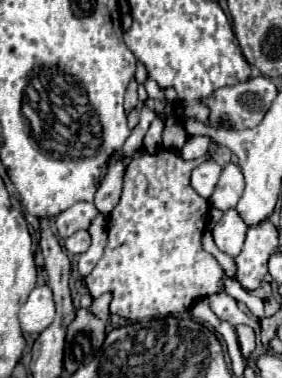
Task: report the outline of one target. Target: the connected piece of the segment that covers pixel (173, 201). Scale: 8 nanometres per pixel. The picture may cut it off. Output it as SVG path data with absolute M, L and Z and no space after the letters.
M145 147L137 149L135 155L131 157L131 161L127 163L125 167L125 173L123 173L123 193L121 193L121 199L119 203L115 205L115 209L109 213L109 221L107 221L107 247L105 247L105 253L101 257L101 261L95 265L95 269L85 277L87 281L87 289L93 297L99 297L103 293L111 293L113 299L111 299L111 313L123 317L123 319L129 319L129 321L143 321L143 319L153 319L153 317L167 317L167 315L181 315L189 309L189 305L193 305L195 301L199 301L201 297L207 297L207 295L215 295L215 293L221 293L223 291L223 277L225 277L225 271L223 267L219 265L219 261L207 253L201 245L201 237L203 237L203 231L205 231L205 225L207 225L207 217L209 217L209 201L203 199L201 195L195 193L195 189L191 187L191 171L203 163L203 161L209 161L211 155L205 153L203 157L199 159L193 159L193 161L187 161L183 159L183 155L179 151L171 151L171 149L159 149L157 153L149 153Z

